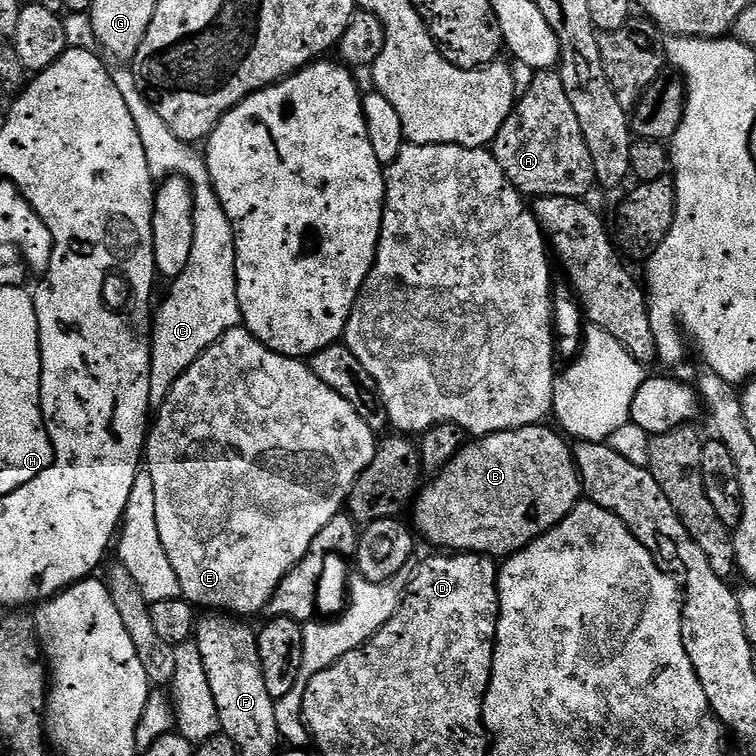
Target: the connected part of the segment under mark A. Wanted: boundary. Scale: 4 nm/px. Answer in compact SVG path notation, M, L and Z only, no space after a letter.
M556 70L537 71L533 75L527 90L519 93L510 118L506 118L502 130L498 130L495 140L490 145L490 151L498 166L502 166L502 174L506 174L508 181L528 198L541 196L584 198L596 184L596 170L590 146L586 144L582 126L578 124L578 114L574 114L574 106L570 106L570 98L566 98L566 86L562 86L562 78Z

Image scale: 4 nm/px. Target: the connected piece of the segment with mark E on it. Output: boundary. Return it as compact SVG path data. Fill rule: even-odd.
M243 326L231 328L226 335L218 342L210 345L186 369L182 374L182 378L178 378L178 382L174 382L174 386L170 390L166 402L159 408L157 416L160 417L157 420L155 417L151 421L150 431L146 437L146 470L150 474L150 478L154 478L154 510L158 514L158 534L162 537L162 546L166 546L166 558L170 558L170 566L174 566L174 574L178 574L178 582L180 583L183 599L187 600L193 606L201 604L204 610L219 610L221 613L231 614L237 618L250 618L248 616L254 615L255 612L263 613L268 607L270 598L278 590L282 578L286 578L286 574L290 574L292 567L304 557L306 550L310 550L310 542L314 542L314 538L318 538L318 534L322 534L322 530L326 526L326 522L330 522L330 518L341 515L342 509L347 505L348 495L358 478L358 474L362 474L362 470L366 470L366 466L370 466L370 462L376 457L377 433L372 432L370 426L366 426L366 422L362 422L362 418L358 418L358 413L350 407L350 402L346 402L346 398L342 398L342 394L334 394L334 390L330 390L330 386L326 386L326 382L322 382L322 378L315 376L311 367L303 359L271 352L261 340L255 340L248 333L248 329Z

